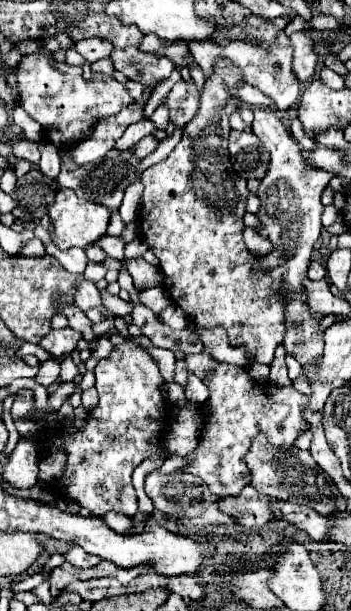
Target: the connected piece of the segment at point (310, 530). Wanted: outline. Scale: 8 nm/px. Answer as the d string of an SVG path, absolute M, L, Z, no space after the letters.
M274 501L272 503L272 515L276 519L284 519L286 523L294 525L296 529L306 531L314 541L322 541L324 533L326 533L326 517L312 511L306 505L298 505L298 503L282 503L282 501Z

